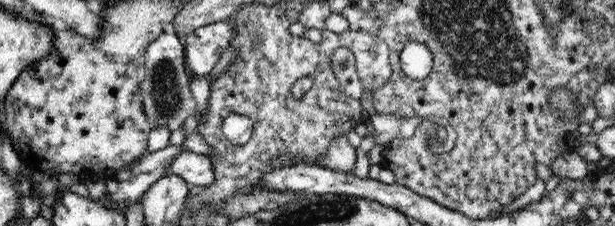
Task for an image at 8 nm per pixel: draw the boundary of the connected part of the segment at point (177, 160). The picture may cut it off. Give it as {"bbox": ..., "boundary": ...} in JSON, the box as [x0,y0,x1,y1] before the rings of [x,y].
{"bbox":[167,152,213,188],"boundary":[[[180,152],[167,167],[167,173],[181,177],[191,188],[206,187],[213,182],[212,164],[205,154]]]}

